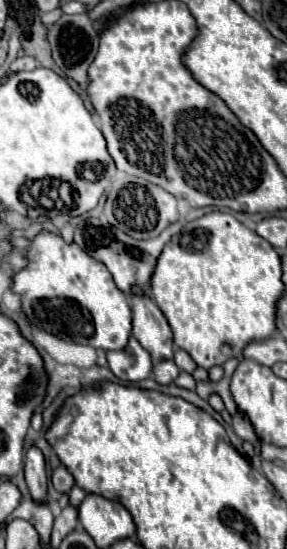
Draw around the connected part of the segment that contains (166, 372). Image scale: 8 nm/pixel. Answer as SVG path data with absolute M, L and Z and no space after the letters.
M163 359L163 361L159 361L159 363L153 367L153 373L155 373L155 381L157 381L157 383L168 385L175 380L180 370L173 360Z

